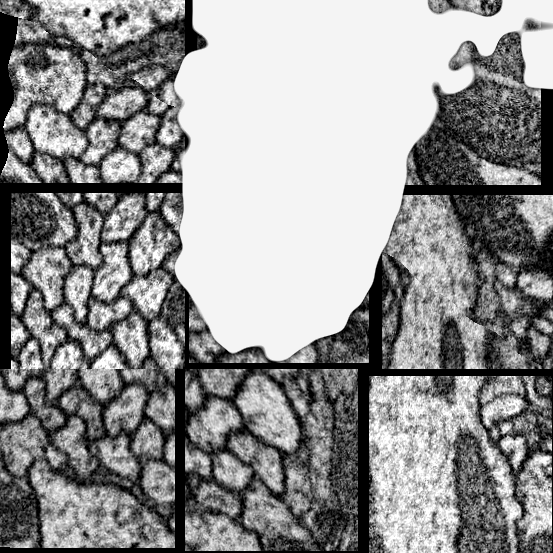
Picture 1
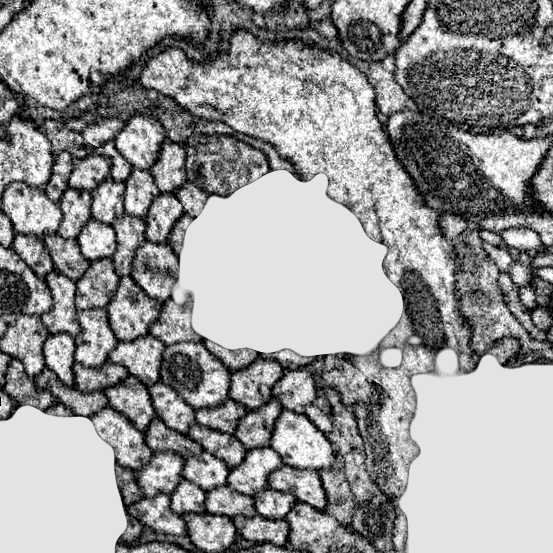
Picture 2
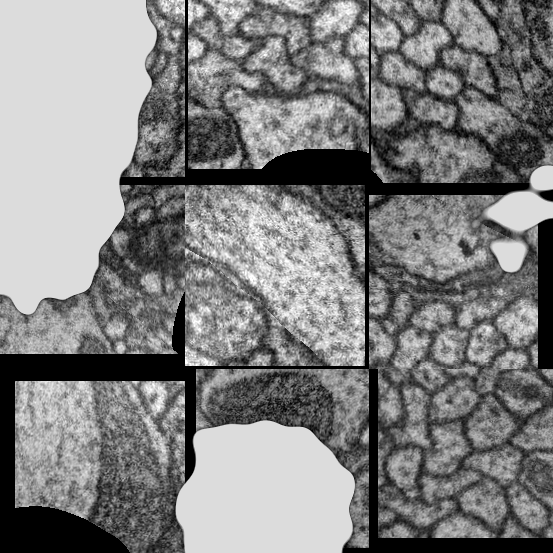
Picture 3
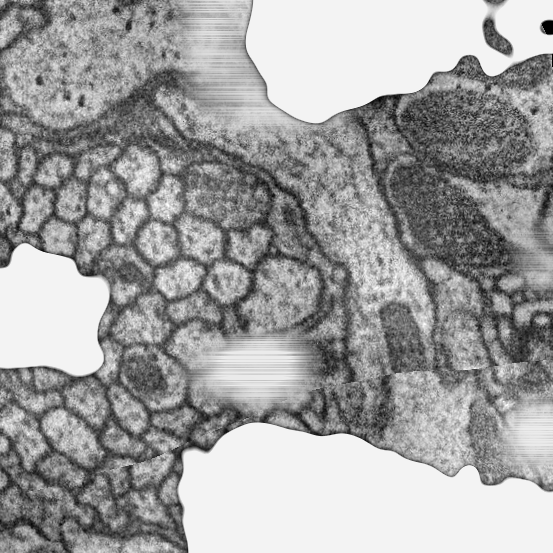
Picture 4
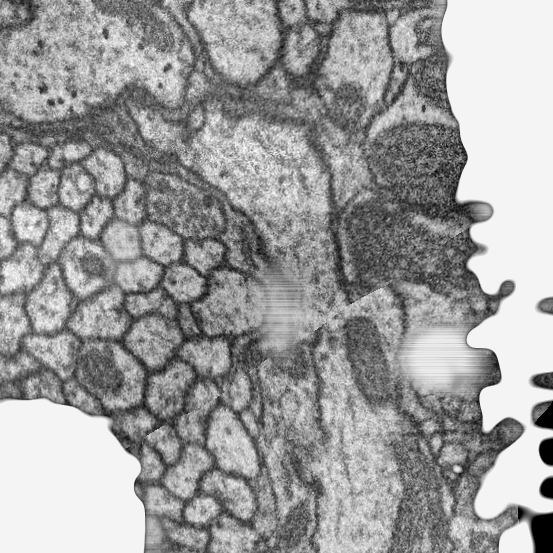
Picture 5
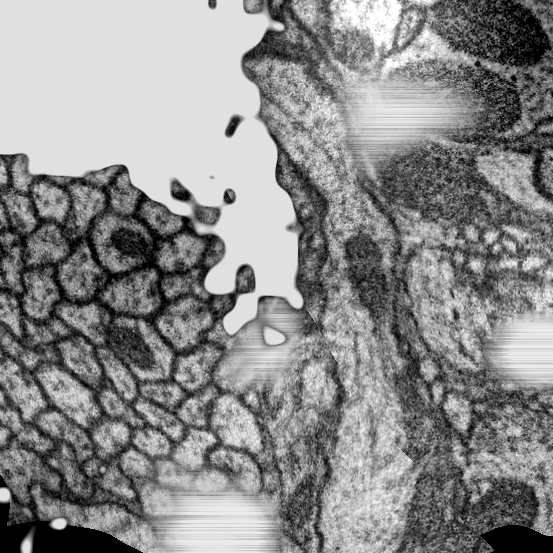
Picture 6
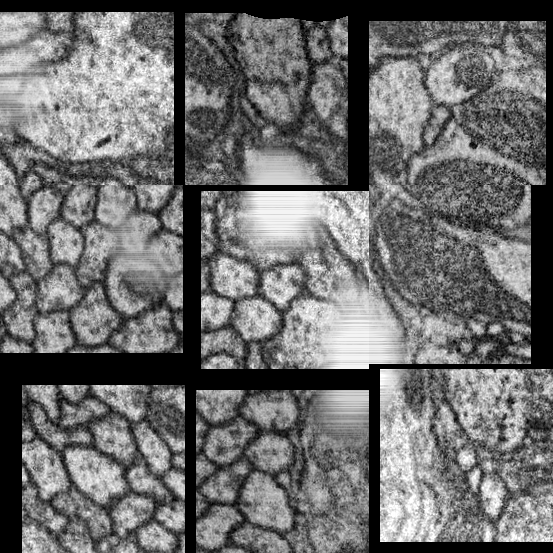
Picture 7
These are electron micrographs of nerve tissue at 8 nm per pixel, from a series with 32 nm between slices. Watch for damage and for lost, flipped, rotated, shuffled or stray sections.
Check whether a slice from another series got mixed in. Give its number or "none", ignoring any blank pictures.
none

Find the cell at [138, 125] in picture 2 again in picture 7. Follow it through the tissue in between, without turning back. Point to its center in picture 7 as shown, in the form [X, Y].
[153, 187]

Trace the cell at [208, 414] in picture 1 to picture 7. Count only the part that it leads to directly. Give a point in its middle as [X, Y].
[211, 532]

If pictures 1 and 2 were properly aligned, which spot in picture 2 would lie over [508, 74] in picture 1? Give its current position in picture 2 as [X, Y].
[478, 35]

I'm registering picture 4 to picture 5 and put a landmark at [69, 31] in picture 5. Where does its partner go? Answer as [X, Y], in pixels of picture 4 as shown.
[92, 30]

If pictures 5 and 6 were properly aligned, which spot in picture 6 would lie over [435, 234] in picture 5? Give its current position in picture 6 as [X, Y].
[458, 152]

